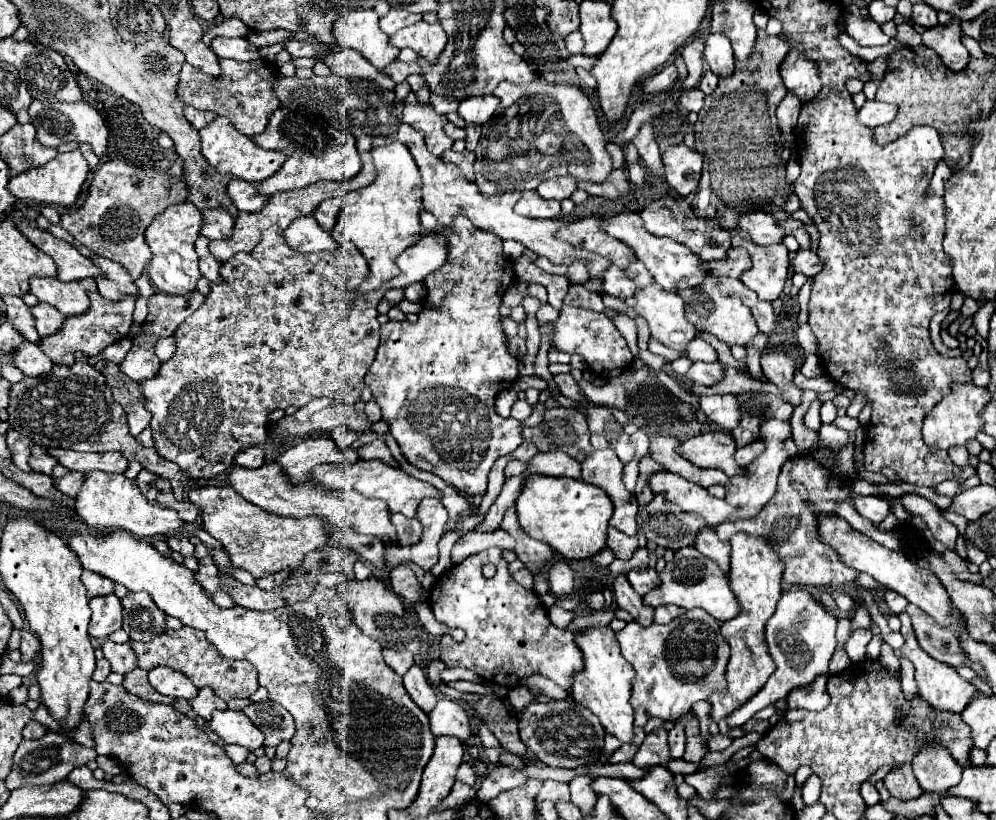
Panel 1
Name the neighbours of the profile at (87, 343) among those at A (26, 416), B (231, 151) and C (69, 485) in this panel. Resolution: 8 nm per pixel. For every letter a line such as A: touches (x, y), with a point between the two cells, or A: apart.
A: touches (61, 364)
B: apart
C: apart

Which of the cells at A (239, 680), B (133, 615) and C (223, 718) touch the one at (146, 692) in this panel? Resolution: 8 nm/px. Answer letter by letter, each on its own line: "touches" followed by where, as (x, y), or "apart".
A: touches (142, 668)
B: apart
C: apart

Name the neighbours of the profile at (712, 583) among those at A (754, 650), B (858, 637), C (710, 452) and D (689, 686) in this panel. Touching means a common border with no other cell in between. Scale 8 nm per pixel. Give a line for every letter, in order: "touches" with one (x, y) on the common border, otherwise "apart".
A: touches (736, 598)
B: apart
C: apart
D: touches (704, 611)

